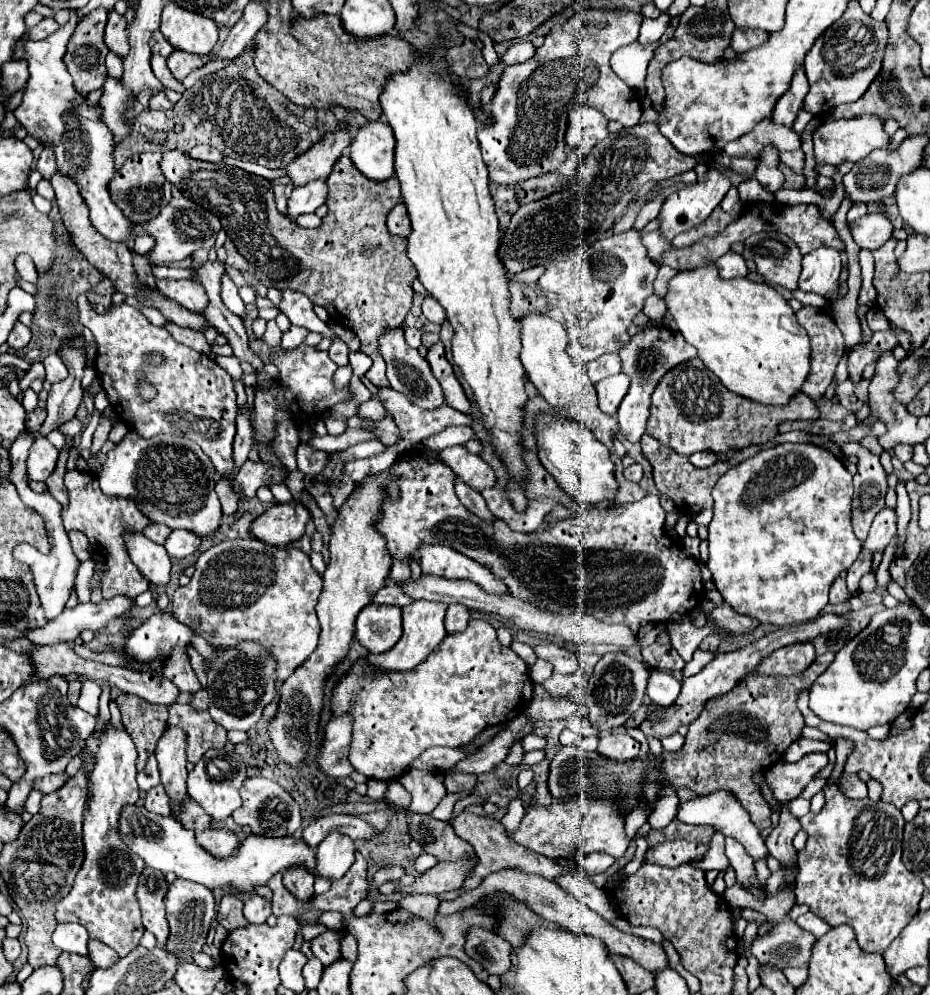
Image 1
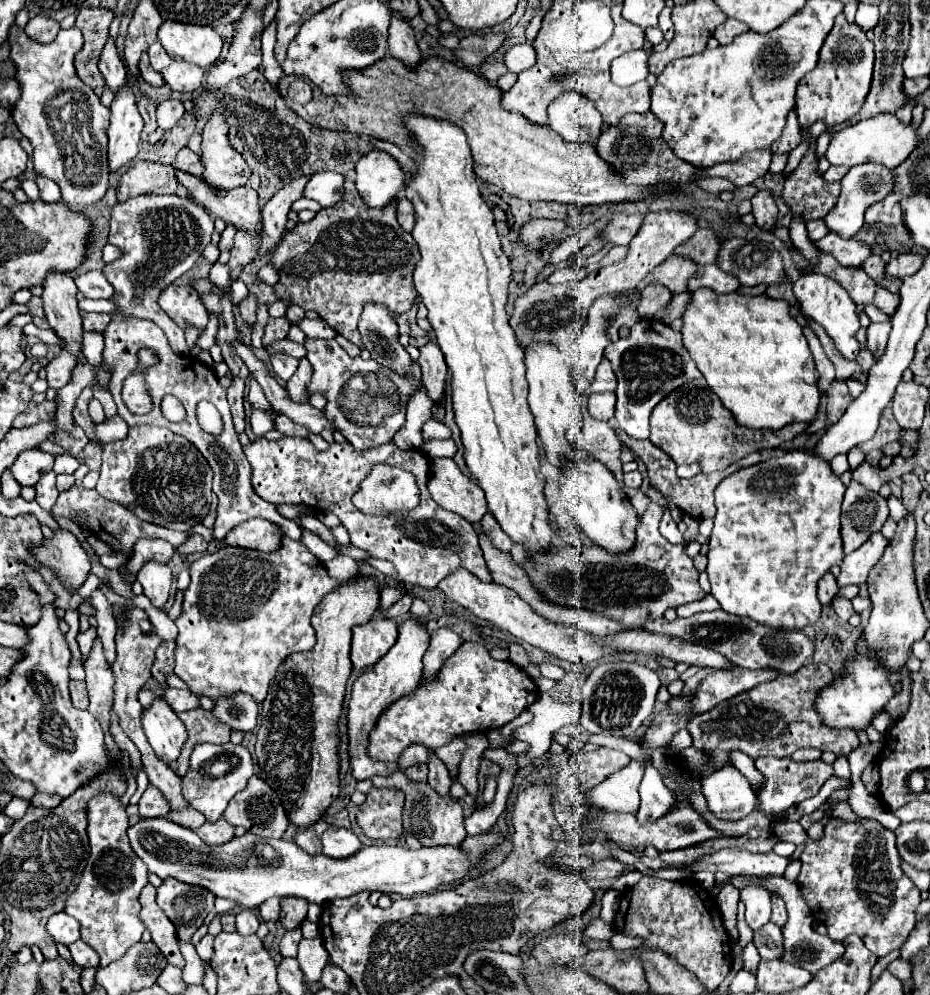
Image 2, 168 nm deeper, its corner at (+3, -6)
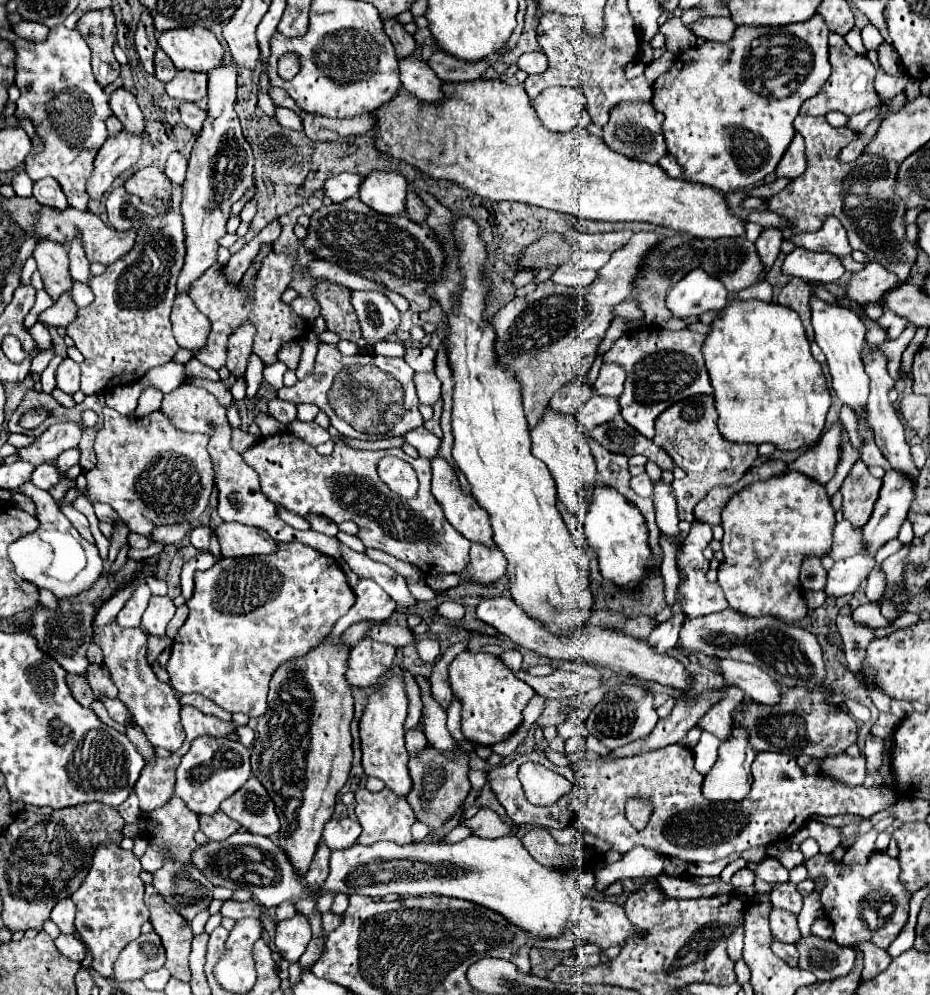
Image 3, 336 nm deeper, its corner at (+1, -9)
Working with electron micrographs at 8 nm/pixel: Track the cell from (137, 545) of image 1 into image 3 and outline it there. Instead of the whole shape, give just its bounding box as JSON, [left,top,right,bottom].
[141,597,175,637]

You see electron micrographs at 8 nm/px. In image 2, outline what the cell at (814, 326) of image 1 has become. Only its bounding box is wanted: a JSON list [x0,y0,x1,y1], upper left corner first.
[803,326,835,392]

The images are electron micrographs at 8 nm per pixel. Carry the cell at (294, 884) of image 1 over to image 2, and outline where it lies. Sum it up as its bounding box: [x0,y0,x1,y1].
[281,896,309,930]

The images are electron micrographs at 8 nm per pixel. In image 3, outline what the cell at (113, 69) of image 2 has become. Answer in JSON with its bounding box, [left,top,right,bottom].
[111,89,145,135]

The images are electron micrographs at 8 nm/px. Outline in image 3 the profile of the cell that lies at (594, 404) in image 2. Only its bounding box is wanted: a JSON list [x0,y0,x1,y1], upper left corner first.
[575,395,621,431]

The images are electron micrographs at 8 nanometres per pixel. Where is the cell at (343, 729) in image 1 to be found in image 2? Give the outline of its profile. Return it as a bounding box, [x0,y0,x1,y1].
[347,618,431,780]

